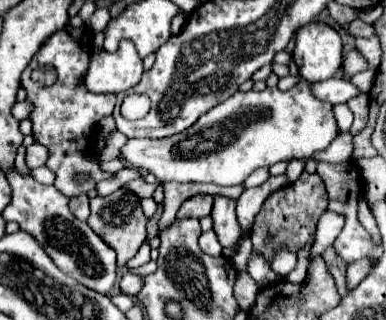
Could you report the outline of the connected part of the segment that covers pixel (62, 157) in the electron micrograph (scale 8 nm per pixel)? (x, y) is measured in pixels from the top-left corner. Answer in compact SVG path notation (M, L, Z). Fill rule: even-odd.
M72 27L60 29L40 47L40 51L32 57L32 61L22 73L22 89L26 91L26 101L30 101L34 107L30 111L30 121L34 123L34 141L48 147L50 157L46 167L56 173L54 185L66 197L88 193L90 189L94 189L96 181L114 177L114 173L106 173L96 161L90 161L86 153L92 145L94 131L98 131L94 127L98 127L98 123L112 113L116 101L112 93L94 95L84 85L84 73L88 69L90 49L92 49L90 41L92 33L88 29L72 29ZM40 67L54 69L56 79L52 85L42 85L32 79L32 73ZM78 171L90 173L92 179L86 183L74 183L72 175Z

